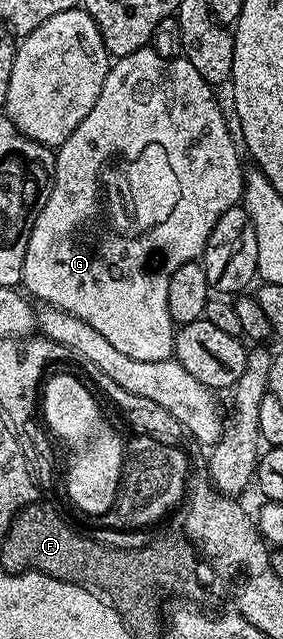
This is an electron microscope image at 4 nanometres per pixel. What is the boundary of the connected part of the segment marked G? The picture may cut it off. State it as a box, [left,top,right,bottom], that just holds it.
[21,47,246,363]

